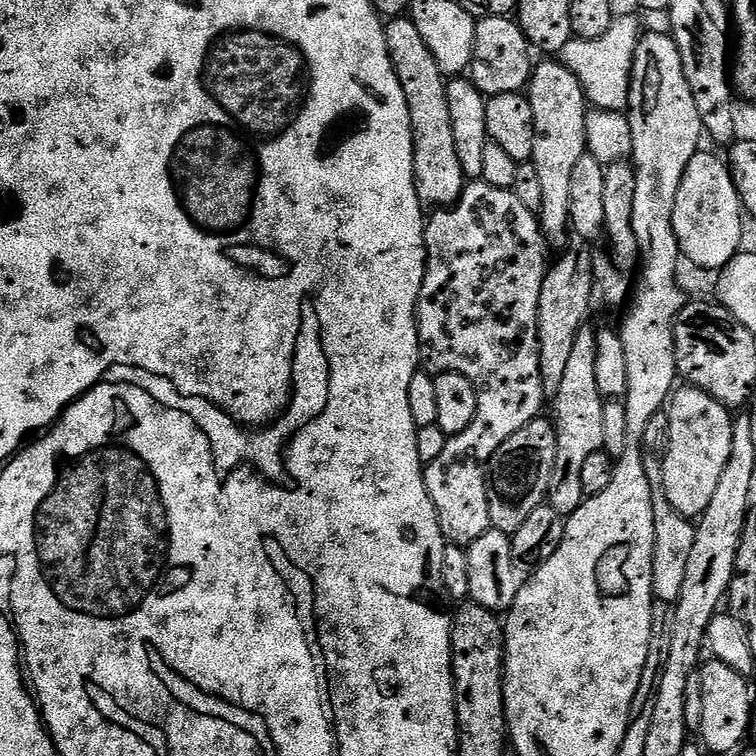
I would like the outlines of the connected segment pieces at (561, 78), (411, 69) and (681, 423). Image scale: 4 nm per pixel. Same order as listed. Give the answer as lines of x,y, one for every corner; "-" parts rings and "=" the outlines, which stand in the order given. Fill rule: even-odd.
544,58
532,69
526,95
530,110
534,110
534,154
530,163
538,170
538,183
542,185
542,210
538,214
540,229
545,237
563,245
570,232
570,178
578,158
588,151
586,118
590,111
582,86
559,59
=
407,15
389,19
384,24
384,37
394,74
398,74
398,82
402,82
402,94
406,94
406,106
410,110
416,193
420,203
429,209
449,207
464,193
466,179
458,162
458,153
454,151
450,102
446,102
446,77
442,70
438,70
438,62
434,62
434,54
430,54
418,26
414,26
=
691,386
677,387
666,405
666,411
670,418
670,446
662,457
666,498
678,514
687,518
699,518
706,506
710,506
710,498
718,486
718,478
722,478
722,470
730,459
730,442
734,442
734,416
713,396

